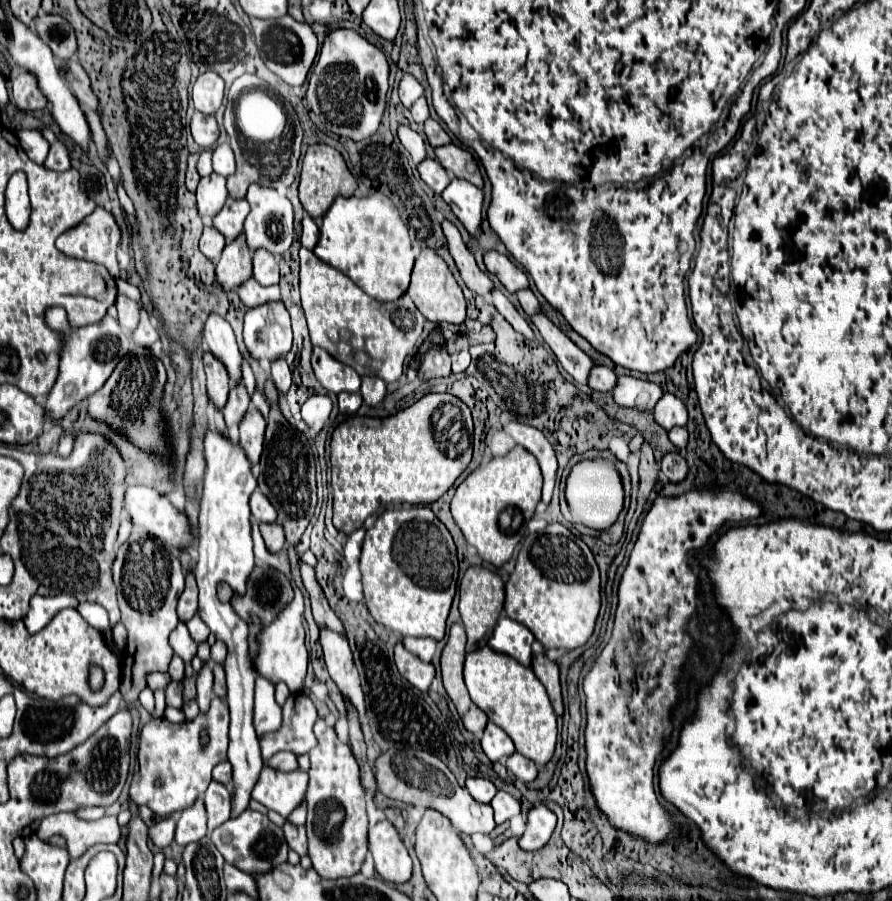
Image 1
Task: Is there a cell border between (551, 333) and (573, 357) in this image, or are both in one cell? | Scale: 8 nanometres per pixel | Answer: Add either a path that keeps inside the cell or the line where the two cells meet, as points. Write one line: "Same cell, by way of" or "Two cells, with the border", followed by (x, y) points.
Same cell, by way of (564, 347)

